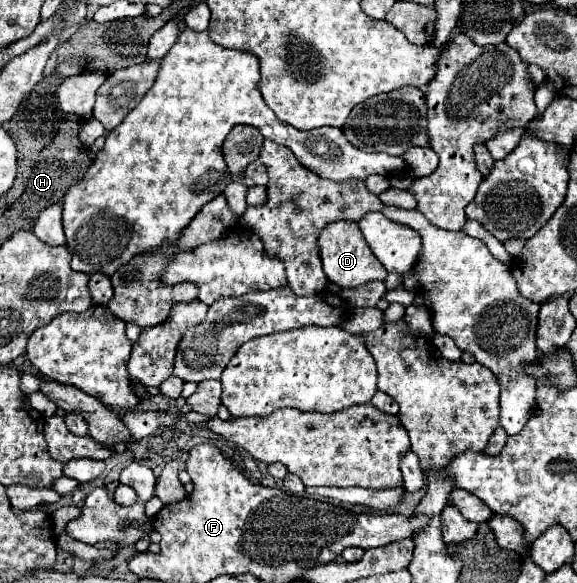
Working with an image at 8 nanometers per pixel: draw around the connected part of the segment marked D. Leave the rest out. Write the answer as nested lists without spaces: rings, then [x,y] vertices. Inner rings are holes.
[[[336,221],[320,233],[320,257],[322,257],[326,277],[332,283],[336,283],[338,287],[350,289],[350,287],[364,285],[368,281],[376,281],[376,279],[382,281],[384,279],[382,263],[376,259],[370,245],[366,243],[362,231],[358,231],[358,225],[352,221]]]

